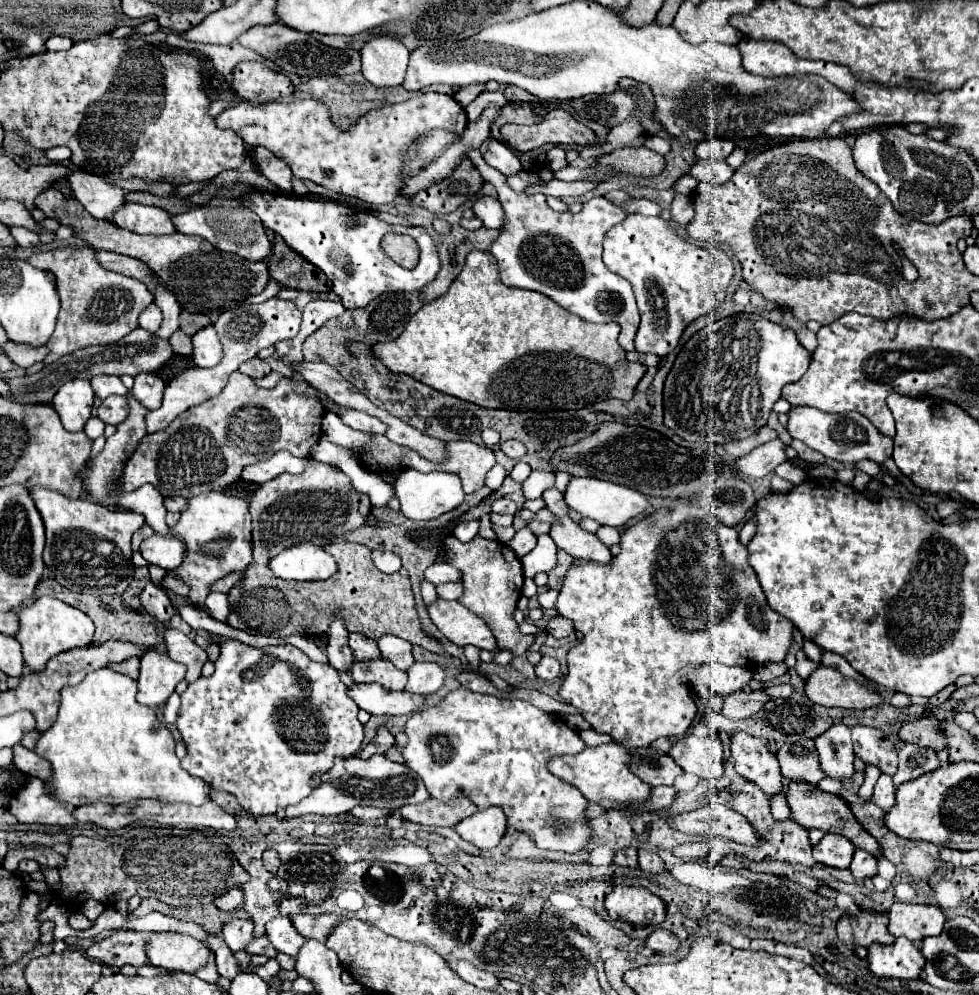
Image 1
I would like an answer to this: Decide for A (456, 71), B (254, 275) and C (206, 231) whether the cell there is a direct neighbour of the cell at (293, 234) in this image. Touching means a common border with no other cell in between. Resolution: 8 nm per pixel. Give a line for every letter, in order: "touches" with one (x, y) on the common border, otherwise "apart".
A: apart
B: apart
C: touches (255, 214)

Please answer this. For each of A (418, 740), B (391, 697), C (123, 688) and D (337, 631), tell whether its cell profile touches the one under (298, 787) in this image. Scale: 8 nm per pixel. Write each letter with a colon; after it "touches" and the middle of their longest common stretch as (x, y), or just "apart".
A: apart
B: touches (352, 700)
C: touches (193, 775)
D: touches (333, 667)

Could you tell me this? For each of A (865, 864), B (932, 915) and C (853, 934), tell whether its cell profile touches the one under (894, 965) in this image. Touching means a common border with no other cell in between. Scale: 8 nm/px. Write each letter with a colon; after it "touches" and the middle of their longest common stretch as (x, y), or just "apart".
A: apart
B: touches (907, 938)
C: touches (882, 944)

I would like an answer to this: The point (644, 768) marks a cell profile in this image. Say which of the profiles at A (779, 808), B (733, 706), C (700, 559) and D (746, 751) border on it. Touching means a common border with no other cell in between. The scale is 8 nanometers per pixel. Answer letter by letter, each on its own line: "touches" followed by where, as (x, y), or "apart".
A: apart
B: apart
C: touches (641, 747)
D: apart

